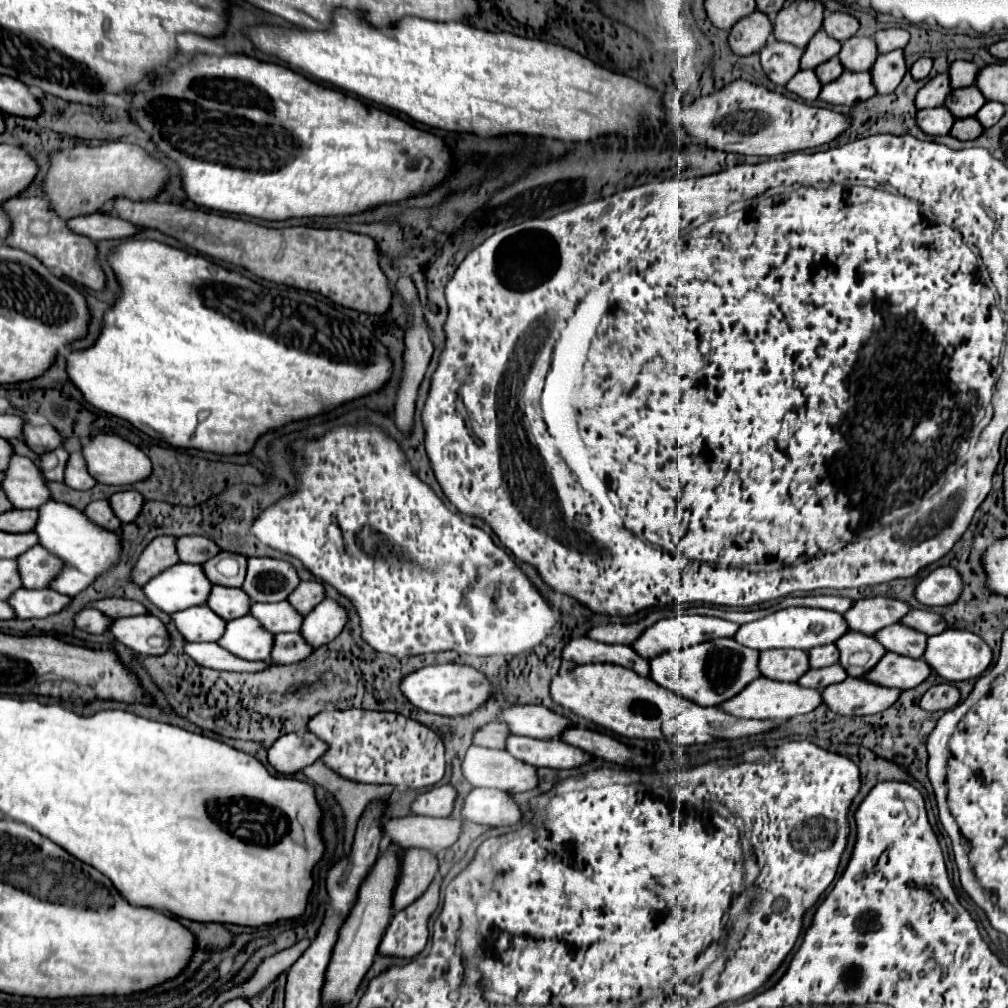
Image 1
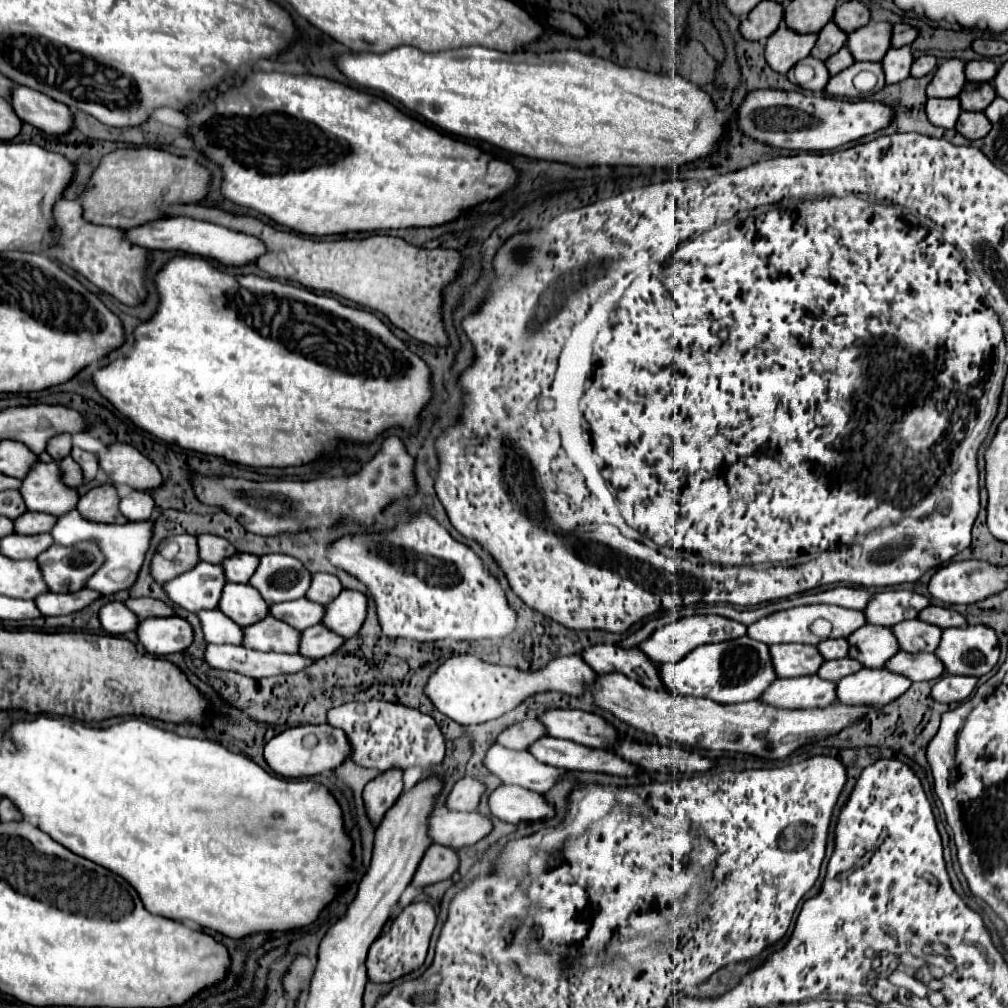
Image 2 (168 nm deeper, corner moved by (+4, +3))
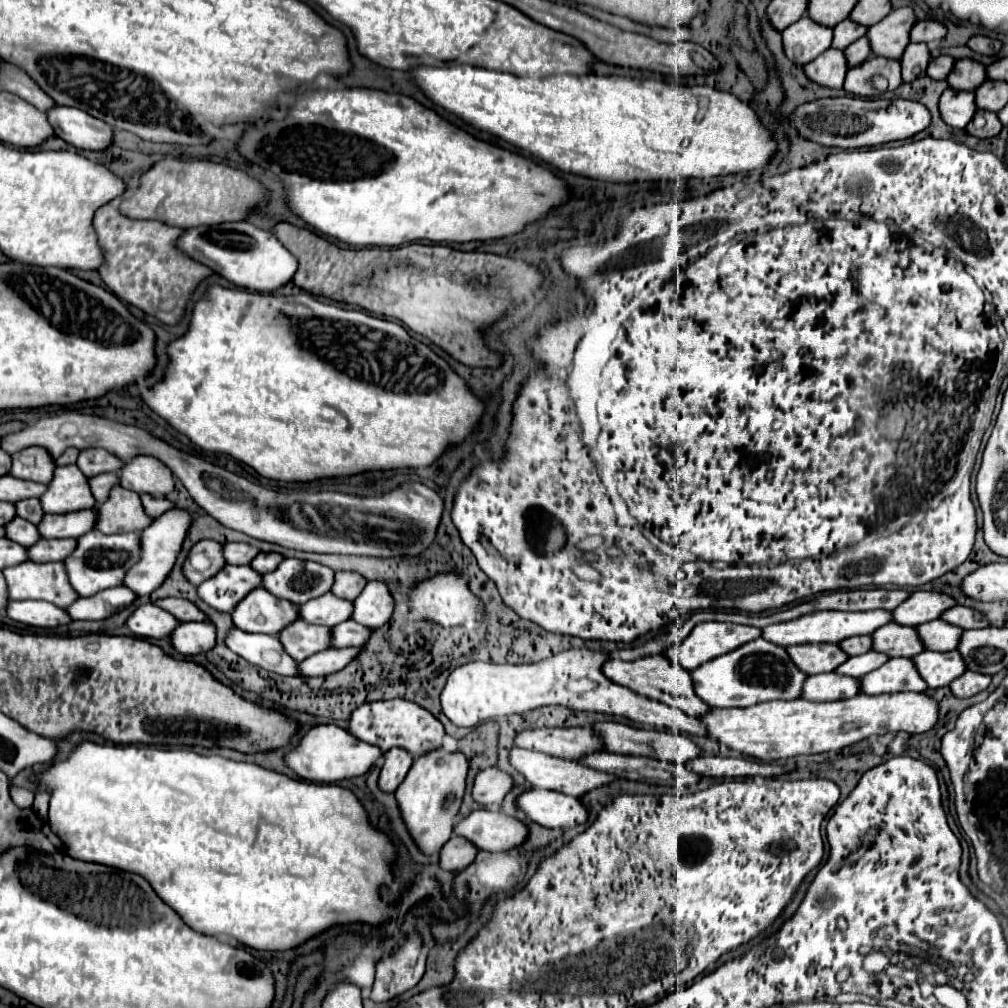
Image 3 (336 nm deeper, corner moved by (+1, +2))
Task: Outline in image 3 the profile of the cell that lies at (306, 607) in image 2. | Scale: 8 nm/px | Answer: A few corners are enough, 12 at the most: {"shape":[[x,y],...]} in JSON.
{"shape":[[327,592],[299,606],[301,620],[335,626],[351,618],[353,602]]}

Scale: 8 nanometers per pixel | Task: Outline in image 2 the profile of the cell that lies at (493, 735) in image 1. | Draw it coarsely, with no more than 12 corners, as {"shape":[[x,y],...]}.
{"shape":[[536,719],[506,727],[496,743],[524,751],[528,743],[544,737]]}

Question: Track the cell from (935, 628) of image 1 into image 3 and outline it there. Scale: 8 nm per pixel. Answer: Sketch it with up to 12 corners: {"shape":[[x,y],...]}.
{"shape":[[955,606],[941,620],[963,630],[989,628],[983,614]]}

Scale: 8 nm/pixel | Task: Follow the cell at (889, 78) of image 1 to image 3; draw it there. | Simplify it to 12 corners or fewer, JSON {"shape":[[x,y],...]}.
{"shape":[[909,44],[901,58],[903,80],[927,72],[931,52],[927,44]]}

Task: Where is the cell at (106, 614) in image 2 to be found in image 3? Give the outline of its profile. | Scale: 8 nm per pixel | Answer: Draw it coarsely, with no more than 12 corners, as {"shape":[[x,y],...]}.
{"shape":[[157,604],[133,612],[135,636],[169,638],[179,620]]}

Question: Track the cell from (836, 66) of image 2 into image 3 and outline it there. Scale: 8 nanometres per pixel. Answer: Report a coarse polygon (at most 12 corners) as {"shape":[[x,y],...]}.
{"shape":[[867,36],[845,48],[849,68],[863,64],[873,52]]}

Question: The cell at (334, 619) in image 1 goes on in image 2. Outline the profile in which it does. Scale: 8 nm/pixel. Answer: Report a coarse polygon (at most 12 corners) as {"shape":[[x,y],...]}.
{"shape":[[344,589],[320,623],[348,639],[364,623],[368,599]]}

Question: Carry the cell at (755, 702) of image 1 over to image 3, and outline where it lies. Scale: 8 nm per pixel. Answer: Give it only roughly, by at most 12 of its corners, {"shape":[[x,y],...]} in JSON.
{"shape":[[837,672],[805,680],[803,698],[831,702],[857,696],[861,678]]}

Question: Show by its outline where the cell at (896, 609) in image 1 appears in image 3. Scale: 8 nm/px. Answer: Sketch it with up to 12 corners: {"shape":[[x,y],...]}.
{"shape":[[913,592],[893,620],[919,626],[957,602],[939,592]]}

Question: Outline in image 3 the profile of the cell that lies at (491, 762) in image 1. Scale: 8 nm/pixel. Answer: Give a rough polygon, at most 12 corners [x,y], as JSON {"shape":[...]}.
{"shape":[[511,750],[531,786],[577,798],[615,780],[549,754]]}

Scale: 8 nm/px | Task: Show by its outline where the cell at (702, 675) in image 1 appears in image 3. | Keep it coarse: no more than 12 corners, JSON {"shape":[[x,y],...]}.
{"shape":[[757,638],[695,668],[713,708],[801,698],[807,674]]}

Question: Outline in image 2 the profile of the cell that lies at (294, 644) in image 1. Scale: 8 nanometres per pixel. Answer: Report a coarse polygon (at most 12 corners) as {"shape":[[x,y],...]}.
{"shape":[[324,625],[300,631],[298,653],[320,659],[344,639]]}

